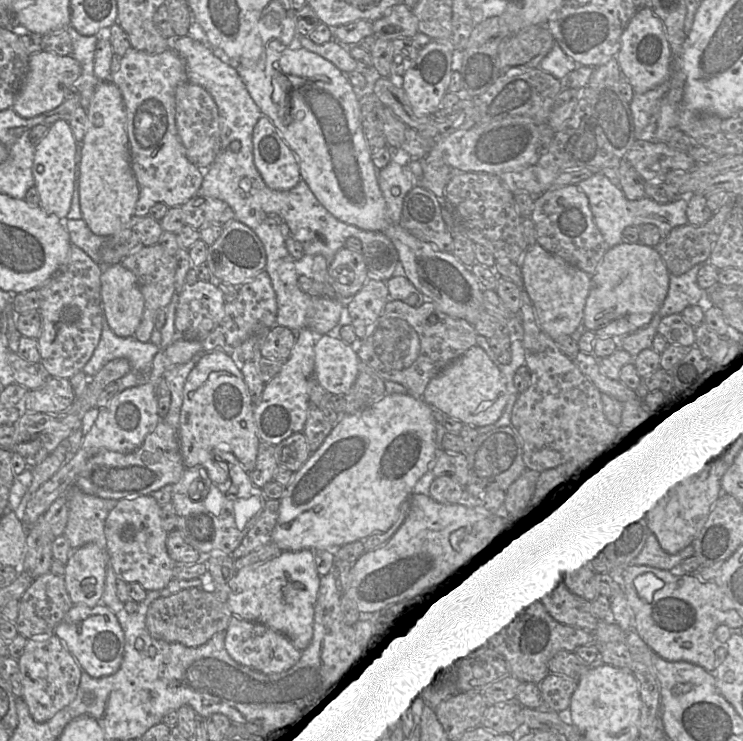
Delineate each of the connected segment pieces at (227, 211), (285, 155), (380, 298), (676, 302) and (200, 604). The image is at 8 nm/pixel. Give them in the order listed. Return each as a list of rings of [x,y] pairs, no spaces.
[[[194,196],[181,206],[185,225],[195,229],[210,224],[225,225],[235,219],[233,209],[224,201],[207,196]]]
[[[261,116],[253,131],[254,164],[272,190],[294,188],[301,180],[298,158],[266,116]]]
[[[369,278],[351,299],[343,300],[351,317],[355,334],[361,340],[371,333],[373,324],[379,319],[389,300],[386,281]]]
[[[704,263],[692,267],[686,273],[674,276],[670,274],[669,290],[657,315],[663,319],[672,314],[682,313],[690,306],[707,307],[710,304],[708,292],[697,282],[698,271]]]
[[[188,588],[155,599],[146,614],[146,626],[150,635],[158,640],[198,647],[218,632],[226,631],[234,614],[228,604],[229,595],[203,588]]]

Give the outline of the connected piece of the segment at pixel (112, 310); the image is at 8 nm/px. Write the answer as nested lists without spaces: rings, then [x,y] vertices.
[[[121,263],[103,266],[101,300],[104,318],[119,337],[134,336],[144,311],[144,296],[135,275]]]

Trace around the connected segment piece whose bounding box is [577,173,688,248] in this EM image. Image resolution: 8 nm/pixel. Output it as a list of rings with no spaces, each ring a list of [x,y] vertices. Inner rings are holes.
[[[594,173],[591,177],[579,182],[577,186],[588,198],[594,222],[603,235],[607,248],[622,242],[622,232],[627,226],[653,224],[658,227],[661,237],[665,238],[674,227],[688,223],[686,216],[688,196],[677,197],[665,204],[658,203],[649,197],[628,200],[621,188],[615,186],[602,173]]]

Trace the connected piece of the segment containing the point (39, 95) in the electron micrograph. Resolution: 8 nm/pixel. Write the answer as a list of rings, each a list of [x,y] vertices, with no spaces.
[[[43,50],[30,54],[28,69],[15,96],[13,110],[23,118],[32,118],[56,108],[65,100],[66,90],[77,83],[81,73],[80,63],[71,55],[60,56]]]

